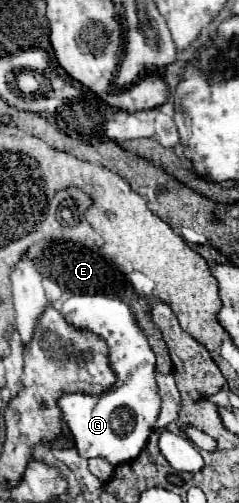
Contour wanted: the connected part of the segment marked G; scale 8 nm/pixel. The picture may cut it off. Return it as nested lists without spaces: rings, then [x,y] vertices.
[[[103,293],[71,295],[61,307],[61,315],[71,327],[91,331],[107,343],[109,365],[117,375],[115,385],[107,393],[87,395],[77,391],[63,393],[59,397],[59,409],[63,413],[63,421],[71,429],[75,449],[83,459],[101,457],[111,465],[133,461],[147,445],[161,413],[161,397],[155,381],[155,353],[147,341],[147,335],[139,327],[129,305],[117,296]]]

